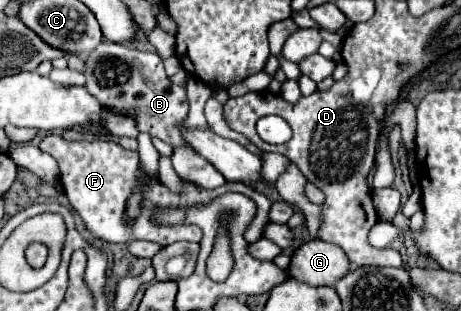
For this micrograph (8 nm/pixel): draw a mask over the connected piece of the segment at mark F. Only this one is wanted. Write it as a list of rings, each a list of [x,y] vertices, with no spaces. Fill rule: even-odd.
[[[49,134],[41,140],[39,148],[51,154],[55,160],[59,160],[63,192],[67,194],[71,206],[83,218],[85,228],[89,232],[93,232],[97,238],[103,238],[107,242],[149,240],[149,242],[157,242],[159,246],[167,246],[167,244],[173,244],[173,242],[179,242],[179,240],[199,242],[201,240],[201,230],[197,226],[165,228],[165,226],[155,226],[155,224],[147,222],[147,218],[151,214],[151,208],[155,204],[159,204],[159,206],[201,204],[201,202],[209,202],[215,196],[225,194],[225,192],[241,192],[241,194],[247,194],[249,198],[253,198],[257,202],[257,216],[255,216],[253,224],[247,228],[247,234],[245,234],[247,242],[257,242],[263,236],[263,228],[269,224],[267,212],[271,210],[271,200],[265,194],[255,192],[253,188],[249,188],[247,184],[241,184],[241,182],[227,182],[227,184],[223,184],[221,188],[215,188],[215,190],[203,190],[201,186],[195,186],[193,182],[183,182],[181,192],[171,192],[161,180],[147,178],[147,174],[143,174],[143,170],[139,170],[139,154],[137,152],[125,150],[117,142],[105,142],[105,140],[67,142],[59,134]],[[137,190],[143,192],[141,214],[133,222],[125,222],[127,198],[131,194],[135,194]]]

